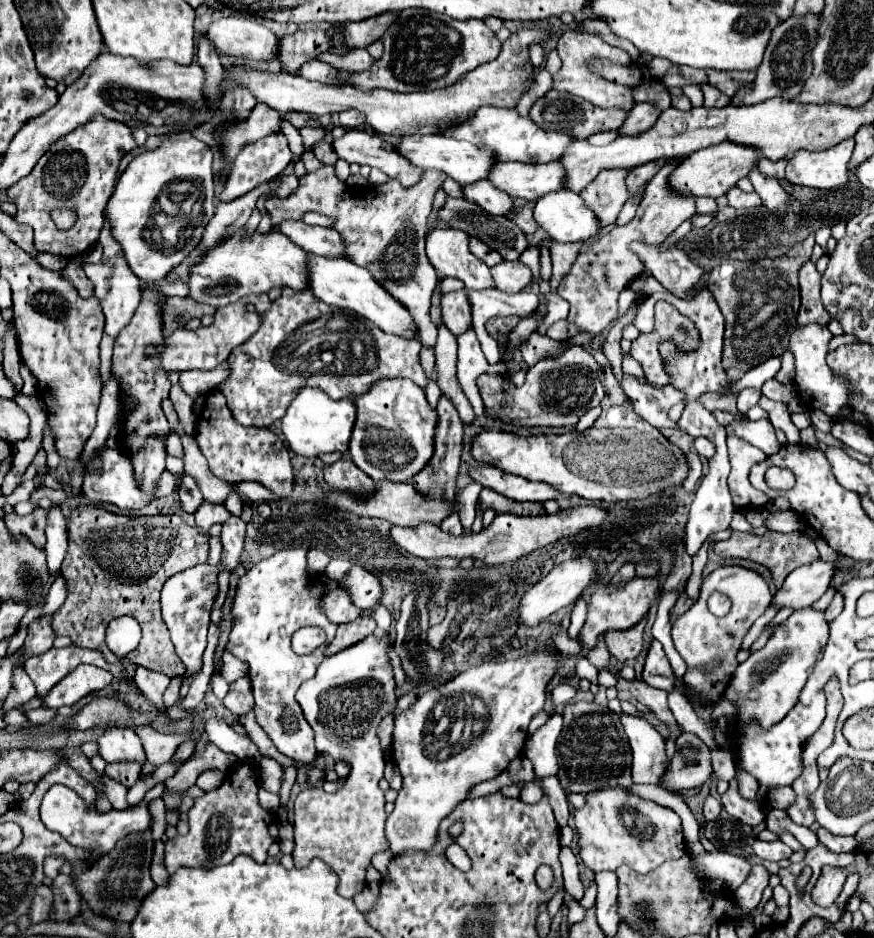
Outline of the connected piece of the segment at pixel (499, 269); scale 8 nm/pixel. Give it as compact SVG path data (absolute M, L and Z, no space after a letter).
M503 260L501 264L493 266L491 272L495 278L497 290L503 290L507 294L521 292L533 282L533 272L519 260L513 260L513 262Z

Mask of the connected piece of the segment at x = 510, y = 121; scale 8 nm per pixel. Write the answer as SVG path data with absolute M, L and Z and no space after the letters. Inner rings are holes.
M493 106L479 108L471 122L465 122L461 126L451 126L451 130L447 130L445 136L453 136L457 140L471 140L471 138L481 136L483 144L497 148L499 160L529 162L529 164L547 164L547 162L561 160L571 142L569 134L545 132L529 116L521 118L515 110L503 110L503 108L493 108Z

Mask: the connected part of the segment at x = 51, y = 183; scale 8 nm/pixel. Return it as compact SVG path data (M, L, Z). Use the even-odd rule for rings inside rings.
M97 114L91 116L85 126L79 126L59 138L51 150L39 158L33 172L27 178L21 178L9 194L9 198L17 204L15 220L29 224L35 230L35 248L65 258L77 258L99 240L105 200L111 196L117 178L119 160L123 156L121 150L133 150L135 146L137 144L129 126ZM55 206L77 210L77 224L71 230L59 230L53 226L49 212Z

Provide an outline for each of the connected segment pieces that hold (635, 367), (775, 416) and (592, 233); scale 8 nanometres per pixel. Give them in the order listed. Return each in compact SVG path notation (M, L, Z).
M623 357L622 369L623 369L623 372L626 374L639 376L639 377L645 376L641 365L633 357Z
M765 396L759 400L759 406L769 414L769 420L775 428L781 428L787 434L789 444L797 444L800 441L800 432L797 426L791 422L791 412L787 410L787 404L767 400Z
M571 190L547 194L537 200L535 220L555 242L587 242L601 232L599 218L589 210L581 196Z

